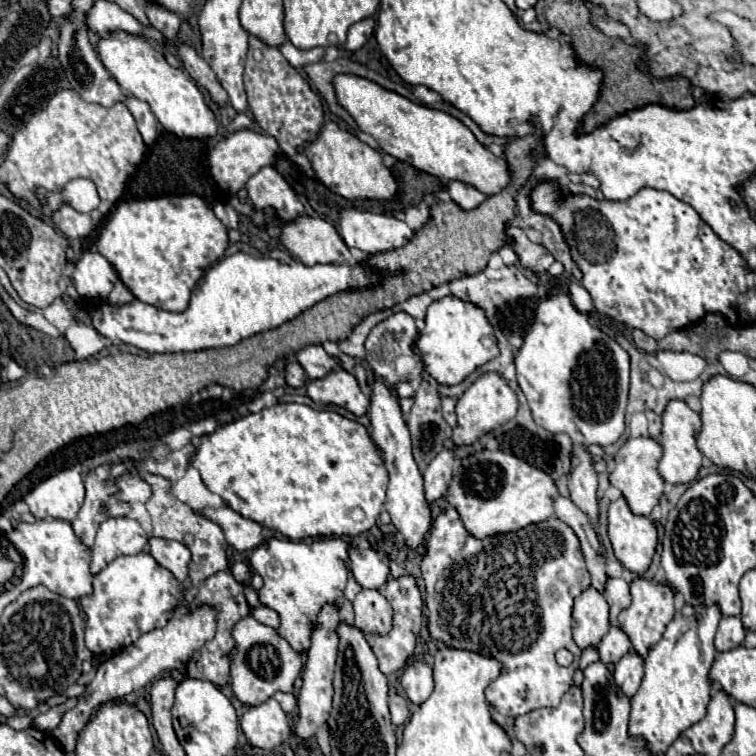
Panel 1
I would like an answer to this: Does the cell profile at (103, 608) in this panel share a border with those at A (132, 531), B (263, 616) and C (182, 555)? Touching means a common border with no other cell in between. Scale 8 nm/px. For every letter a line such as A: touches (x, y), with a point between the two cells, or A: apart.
A: touches (116, 557)
B: apart
C: touches (165, 568)

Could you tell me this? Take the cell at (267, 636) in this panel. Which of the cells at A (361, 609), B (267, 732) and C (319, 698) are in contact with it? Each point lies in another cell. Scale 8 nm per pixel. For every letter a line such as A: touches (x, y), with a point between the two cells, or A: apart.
A: apart
B: touches (260, 703)
C: touches (303, 665)

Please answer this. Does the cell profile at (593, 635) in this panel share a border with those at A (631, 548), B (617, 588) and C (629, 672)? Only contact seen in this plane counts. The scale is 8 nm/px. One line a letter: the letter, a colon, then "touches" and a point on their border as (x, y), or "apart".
A: apart
B: touches (609, 607)
C: apart

